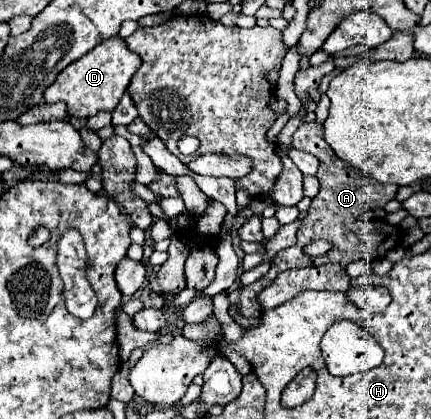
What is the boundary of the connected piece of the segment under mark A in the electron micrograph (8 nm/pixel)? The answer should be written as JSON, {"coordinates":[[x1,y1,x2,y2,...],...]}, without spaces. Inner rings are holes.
{"coordinates":[[317,121,313,123,303,123,295,135,293,135,293,147,295,149,301,149,301,151,307,151,307,153,313,153,317,155,317,159,321,161,319,163,319,171,317,171,317,179,321,183,321,189,319,193,313,197,313,203,307,211,307,217,303,219,299,231,297,231,297,245,289,247,289,249,283,249,275,255,275,261,273,261,273,267,267,275,263,275,257,283,249,285,249,287,241,287,241,289,235,289,231,291,227,297,231,301,231,305,237,307,237,313,241,313,243,317,251,319,251,317,259,317,261,313,261,307,259,303,255,301,255,295,257,291,261,291,269,281,273,281,281,271,285,269,295,269,295,267,315,267,315,265,323,265,323,263,339,263,339,265,349,265,351,261,357,261,357,259,367,259,367,261,373,261,377,259,381,253,387,253,389,249,393,249,401,235,387,235,387,245,367,245,363,243,361,239,361,233,359,229,355,227,357,219,371,211,371,209,377,209,377,207,385,207,387,201,391,201,397,193,397,187,395,185,389,185,389,183,379,183,375,179,371,179,369,175,363,175,361,171,355,171,353,167,349,167,347,163,343,163,335,151,325,143,323,139,323,125,319,125],[315,239,327,239,333,247,329,253,321,255,321,257,311,257,307,255,303,249,305,245,313,243]]}

